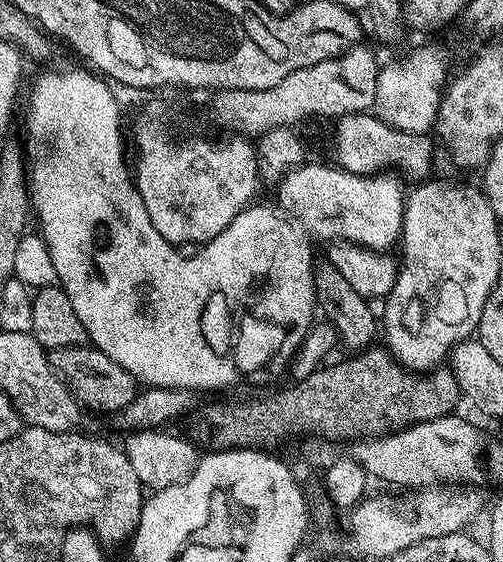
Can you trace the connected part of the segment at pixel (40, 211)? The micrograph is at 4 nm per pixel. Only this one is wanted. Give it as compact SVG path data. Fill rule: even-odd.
M65 68L62 72L41 72L33 80L33 85L29 88L29 105L25 108L25 140L23 139L23 155L27 161L27 187L29 190L29 203L31 205L32 215L37 216L37 224L41 227L41 236L45 239L45 248L49 251L49 260L53 263L53 270L57 274L56 283L67 294L67 298L71 298L71 306L75 309L75 314L79 318L79 322L83 322L83 330L87 330L89 335L89 344L94 348L98 348L103 354L107 354L107 358L111 358L111 362L119 362L119 366L123 366L123 370L127 370L135 377L142 385L150 388L192 388L194 390L202 390L201 388L229 388L232 384L241 384L244 380L253 380L256 376L269 376L272 372L277 372L286 367L293 355L299 350L299 346L303 342L303 338L308 334L310 328L315 323L315 297L313 294L313 269L315 267L315 259L313 260L313 240L309 237L309 232L317 240L325 240L324 242L336 242L338 240L347 240L350 244L362 244L365 248L374 250L389 250L392 249L392 244L395 245L401 238L401 223L403 222L403 214L405 213L405 196L403 188L401 192L401 184L396 180L398 177L393 174L372 174L370 176L360 176L354 172L344 172L343 169L336 166L328 168L325 164L311 164L305 162L300 166L293 166L288 169L289 172L281 180L281 185L277 188L277 200L281 204L257 204L258 202L250 203L249 207L244 208L237 217L231 222L231 226L227 226L227 230L223 230L215 238L211 238L207 243L201 245L199 254L195 258L182 259L181 255L176 253L174 244L167 242L167 238L163 238L163 234L159 234L159 230L155 230L155 225L151 223L151 218L147 215L147 206L143 206L143 198L139 194L135 183L134 173L125 165L125 144L121 141L121 108L117 105L117 100L113 97L113 92L108 88L110 85L106 83L100 75L94 74L92 71L84 72L81 68Z

